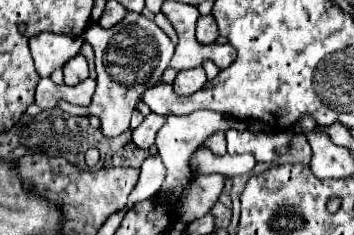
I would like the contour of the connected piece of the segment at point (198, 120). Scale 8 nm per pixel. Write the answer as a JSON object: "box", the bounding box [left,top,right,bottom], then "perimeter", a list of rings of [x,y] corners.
{"box":[155,111,247,203],"perimeter":[[[193,111],[189,115],[167,115],[165,117],[165,123],[163,127],[157,131],[157,139],[155,139],[155,145],[157,149],[161,151],[161,161],[167,169],[167,175],[165,175],[165,181],[157,193],[159,201],[163,203],[175,203],[179,197],[181,197],[181,191],[189,185],[191,181],[191,173],[189,173],[189,161],[191,161],[191,155],[195,153],[195,149],[209,137],[213,135],[215,131],[227,131],[227,127],[235,127],[239,131],[245,131],[247,125],[245,121],[237,121],[237,119],[231,119],[229,115],[219,115],[215,111]]]}

